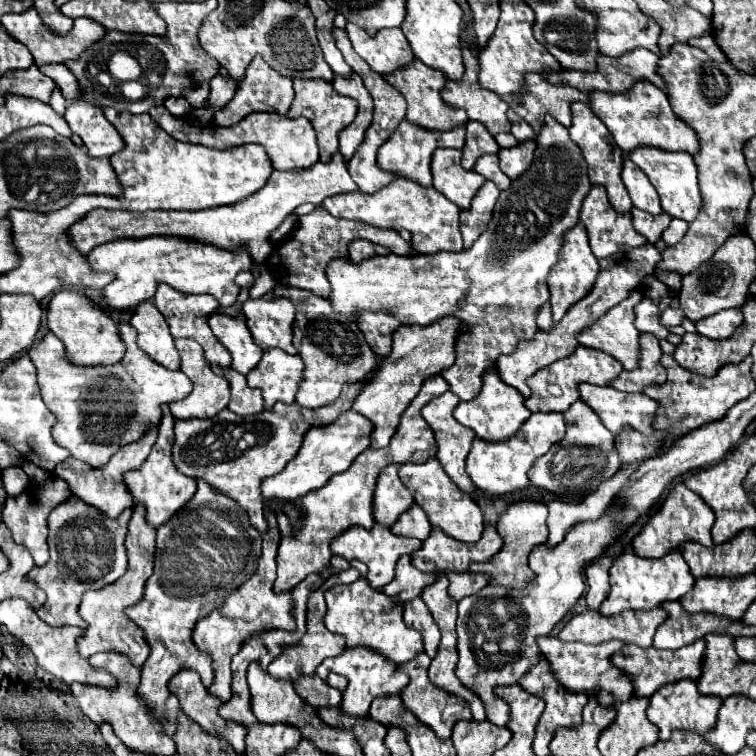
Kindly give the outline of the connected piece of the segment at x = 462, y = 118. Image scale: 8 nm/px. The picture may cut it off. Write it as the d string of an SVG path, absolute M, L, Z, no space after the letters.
M414 61L412 67L406 67L406 69L398 69L394 73L388 73L384 75L384 79L394 87L398 89L404 99L408 101L408 113L406 113L406 121L422 127L422 129L430 129L430 131L450 131L458 125L466 125L468 123L468 115L460 109L452 109L448 105L444 105L442 97L440 97L440 91L446 83L444 75L440 71L434 71L434 69L428 69L422 61Z

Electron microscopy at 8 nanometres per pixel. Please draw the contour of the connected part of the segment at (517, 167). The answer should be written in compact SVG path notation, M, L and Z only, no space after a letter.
M524 141L524 143L518 143L512 149L500 149L498 157L500 157L502 171L512 181L516 181L532 165L534 149L536 149L536 141Z

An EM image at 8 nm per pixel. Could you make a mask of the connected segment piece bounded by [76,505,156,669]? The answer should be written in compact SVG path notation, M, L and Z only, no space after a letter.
M140 505L134 507L132 519L128 523L128 535L126 535L128 569L126 569L124 577L120 577L120 581L116 581L116 585L108 585L104 589L84 593L82 603L78 607L80 617L88 623L84 635L78 637L78 641L76 641L78 653L82 657L88 659L90 655L100 653L100 651L116 651L116 653L126 655L132 661L132 665L136 665L138 669L148 659L150 649L148 649L148 643L144 641L144 633L140 627L136 627L124 615L124 609L142 599L144 583L152 575L152 567L154 567L154 541L156 541L156 529L144 521L144 509L140 509Z

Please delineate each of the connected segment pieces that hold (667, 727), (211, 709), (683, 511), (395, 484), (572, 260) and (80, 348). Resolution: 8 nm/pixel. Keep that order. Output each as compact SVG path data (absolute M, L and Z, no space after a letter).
M680 679L676 683L668 683L662 685L652 697L650 697L650 705L646 709L648 719L660 729L660 739L668 739L668 735L676 729L684 729L684 731L694 731L698 735L706 733L708 729L712 729L712 725L716 723L716 713L722 705L720 697L712 697L712 695L702 695L696 689L696 683L690 679Z
M180 671L170 679L170 691L178 697L182 713L198 723L206 733L212 733L220 739L224 739L232 749L240 755L244 755L244 737L246 731L242 725L234 721L224 721L218 715L218 707L222 705L208 693L208 689L202 685L200 675L196 671Z
M678 483L670 495L666 497L666 501L662 503L660 511L644 525L644 529L634 537L632 541L632 549L638 557L644 559L658 559L664 557L666 553L670 553L672 549L676 549L678 545L686 543L686 541L696 541L702 543L704 547L712 547L712 537L710 537L710 529L714 523L714 513L712 509L704 503L704 499L700 499L694 491L690 491L686 485Z
M398 463L384 467L374 491L374 517L378 523L384 523L388 527L400 517L400 513L408 511L414 503L408 489L404 489L398 471Z
M578 223L576 227L572 227L566 233L564 245L562 245L562 251L560 251L560 259L552 267L552 271L548 273L548 289L550 289L550 305L552 305L554 323L558 323L574 303L578 303L582 297L586 297L590 293L598 273L600 273L600 265L598 265L596 257L592 257L588 237L584 233L584 225Z
M56 293L48 303L48 329L54 333L66 349L66 359L78 367L112 365L124 355L124 343L118 337L114 321L90 299L80 293Z

